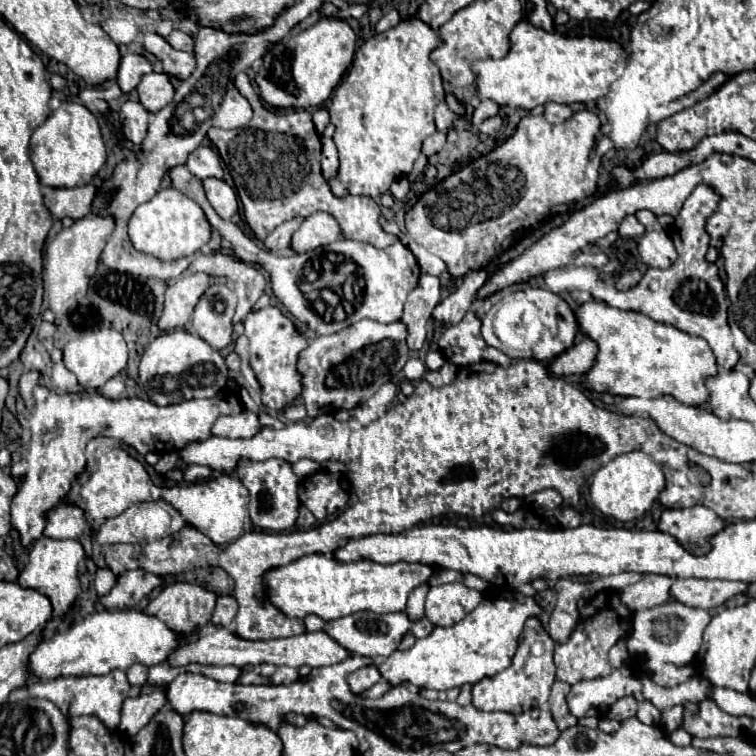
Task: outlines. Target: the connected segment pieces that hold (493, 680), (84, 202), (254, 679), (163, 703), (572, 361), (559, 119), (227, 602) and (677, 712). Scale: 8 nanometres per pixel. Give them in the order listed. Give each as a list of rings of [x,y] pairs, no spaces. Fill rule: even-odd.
[[[529,619],[519,639],[519,647],[511,659],[511,665],[497,673],[495,677],[485,677],[483,681],[471,687],[473,705],[483,711],[507,711],[507,713],[525,713],[527,709],[547,707],[551,687],[555,683],[555,663],[553,663],[555,641],[541,627],[539,619]]]
[[[87,183],[81,187],[73,189],[51,189],[43,187],[43,199],[45,207],[51,211],[55,219],[63,217],[73,217],[73,219],[83,219],[91,213],[91,205],[97,193],[97,185]]]
[[[245,669],[245,671],[241,671],[239,683],[245,683],[245,685],[263,685],[263,683],[269,683],[269,677],[261,677],[261,675]]]
[[[143,685],[139,689],[139,695],[135,698],[127,698],[122,706],[119,731],[133,737],[151,721],[151,717],[167,709],[167,693],[163,687]]]
[[[579,335],[575,345],[565,351],[561,357],[557,357],[551,365],[549,371],[555,377],[565,377],[565,375],[583,375],[585,371],[591,369],[591,365],[595,363],[597,357],[597,345],[595,341],[591,341],[591,337],[587,335]]]
[[[547,103],[543,117],[545,117],[549,123],[563,123],[563,121],[567,121],[567,119],[571,117],[571,109],[569,109],[567,105]]]
[[[221,595],[221,597],[217,597],[217,605],[215,605],[215,611],[213,611],[211,623],[229,627],[229,623],[235,619],[235,613],[237,613],[237,601],[235,601],[235,597]]]
[[[675,705],[669,711],[661,713],[661,723],[663,723],[663,727],[665,727],[667,733],[679,729],[683,725],[683,707],[681,705]]]

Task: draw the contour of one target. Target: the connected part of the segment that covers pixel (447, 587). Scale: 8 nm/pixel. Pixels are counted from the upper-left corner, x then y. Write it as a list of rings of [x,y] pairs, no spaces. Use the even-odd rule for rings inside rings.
[[[445,583],[429,587],[425,617],[433,625],[449,627],[461,621],[481,601],[481,595],[463,583]]]

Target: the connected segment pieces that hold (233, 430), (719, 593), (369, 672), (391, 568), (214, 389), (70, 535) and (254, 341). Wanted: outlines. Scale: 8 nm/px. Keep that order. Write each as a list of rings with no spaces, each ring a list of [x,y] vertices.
[[[241,411],[237,415],[225,415],[225,417],[219,417],[215,421],[215,425],[211,427],[211,433],[213,435],[219,435],[219,437],[239,437],[239,439],[249,439],[253,437],[255,433],[259,433],[261,429],[261,423],[257,419],[255,413],[251,411]]]
[[[675,579],[671,597],[687,607],[715,609],[737,595],[747,593],[747,583],[739,581],[707,581],[707,579]]]
[[[367,665],[367,667],[361,667],[361,669],[357,669],[355,673],[351,673],[351,675],[347,677],[347,683],[349,683],[349,687],[351,687],[353,693],[361,695],[361,693],[365,693],[367,689],[371,689],[379,679],[381,679],[379,669],[377,669],[375,665]]]
[[[315,553],[269,571],[265,575],[265,587],[269,589],[273,605],[287,617],[305,619],[307,615],[317,615],[323,621],[333,621],[359,611],[405,611],[407,595],[411,589],[429,583],[431,575],[433,567],[423,563],[379,565],[367,559],[357,563],[341,563],[337,559],[327,559],[325,555]]]
[[[173,329],[157,335],[145,349],[139,363],[139,381],[157,405],[173,405],[195,397],[215,397],[229,385],[229,371],[219,351],[207,345],[199,335],[185,329]]]
[[[59,505],[47,515],[45,535],[53,539],[79,539],[83,533],[81,509],[73,505]]]
[[[275,305],[251,311],[243,321],[243,325],[245,325],[245,335],[251,343],[249,365],[253,367],[255,377],[261,383],[263,405],[271,411],[283,411],[301,393],[301,377],[297,371],[297,361],[299,353],[309,345],[309,341],[295,327],[295,323],[287,315],[283,315],[281,309]]]

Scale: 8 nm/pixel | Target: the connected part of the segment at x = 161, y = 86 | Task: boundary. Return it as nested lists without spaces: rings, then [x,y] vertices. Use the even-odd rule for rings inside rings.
[[[149,73],[141,79],[137,85],[139,91],[139,103],[149,111],[155,113],[169,105],[175,95],[175,87],[171,83],[171,77],[167,73]]]

